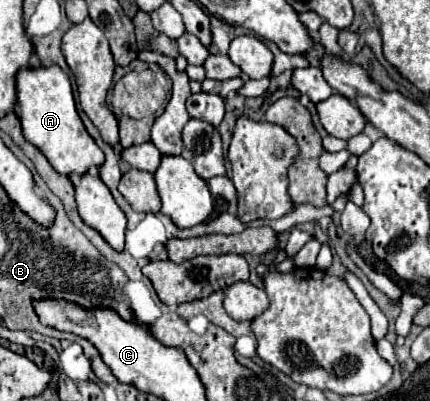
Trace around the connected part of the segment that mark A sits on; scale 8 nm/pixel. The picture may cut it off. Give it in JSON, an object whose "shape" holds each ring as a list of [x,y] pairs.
{"shape":[[[29,68],[17,74],[17,102],[19,120],[25,138],[37,146],[49,164],[63,176],[83,176],[91,166],[103,164],[103,150],[87,134],[73,100],[73,88],[69,76],[59,68]]]}

